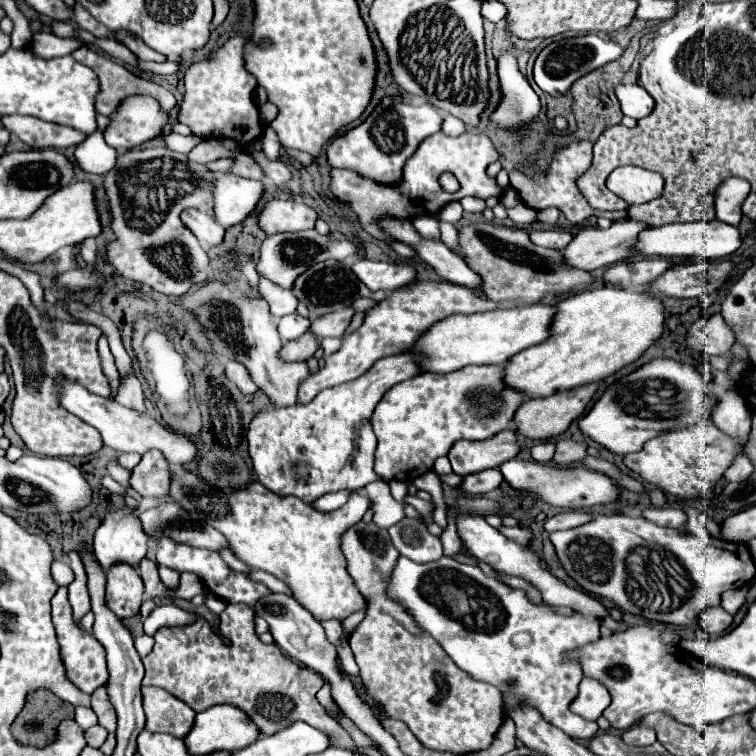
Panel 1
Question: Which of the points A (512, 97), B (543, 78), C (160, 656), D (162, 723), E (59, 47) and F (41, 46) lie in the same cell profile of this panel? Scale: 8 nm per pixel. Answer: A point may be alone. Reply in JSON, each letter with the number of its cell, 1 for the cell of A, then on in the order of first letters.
{"A":1,"B":2,"C":3,"D":4,"E":5,"F":5}

